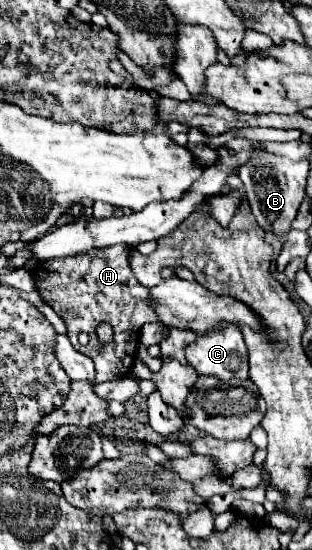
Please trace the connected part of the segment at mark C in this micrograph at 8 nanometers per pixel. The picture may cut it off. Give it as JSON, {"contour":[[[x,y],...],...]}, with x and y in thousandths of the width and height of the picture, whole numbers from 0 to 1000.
{"contour":[[[715,587],[708,598],[670,598],[670,605],[651,605],[631,613],[599,635],[593,635],[599,656],[631,671],[644,682],[689,682],[715,696],[734,696],[740,689],[792,689],[798,685],[798,660],[792,660],[792,627],[779,620],[779,609],[760,591]]]}

